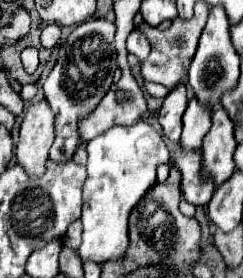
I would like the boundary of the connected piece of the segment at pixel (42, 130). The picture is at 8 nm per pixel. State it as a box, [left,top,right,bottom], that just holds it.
[16,101,54,177]

